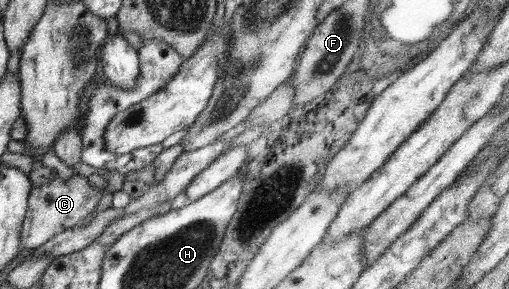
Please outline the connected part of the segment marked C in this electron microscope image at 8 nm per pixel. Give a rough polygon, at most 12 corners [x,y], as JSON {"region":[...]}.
{"region":[[110,171],[98,188],[75,172],[32,187],[21,250],[74,228],[98,206],[102,190],[122,188]]}

